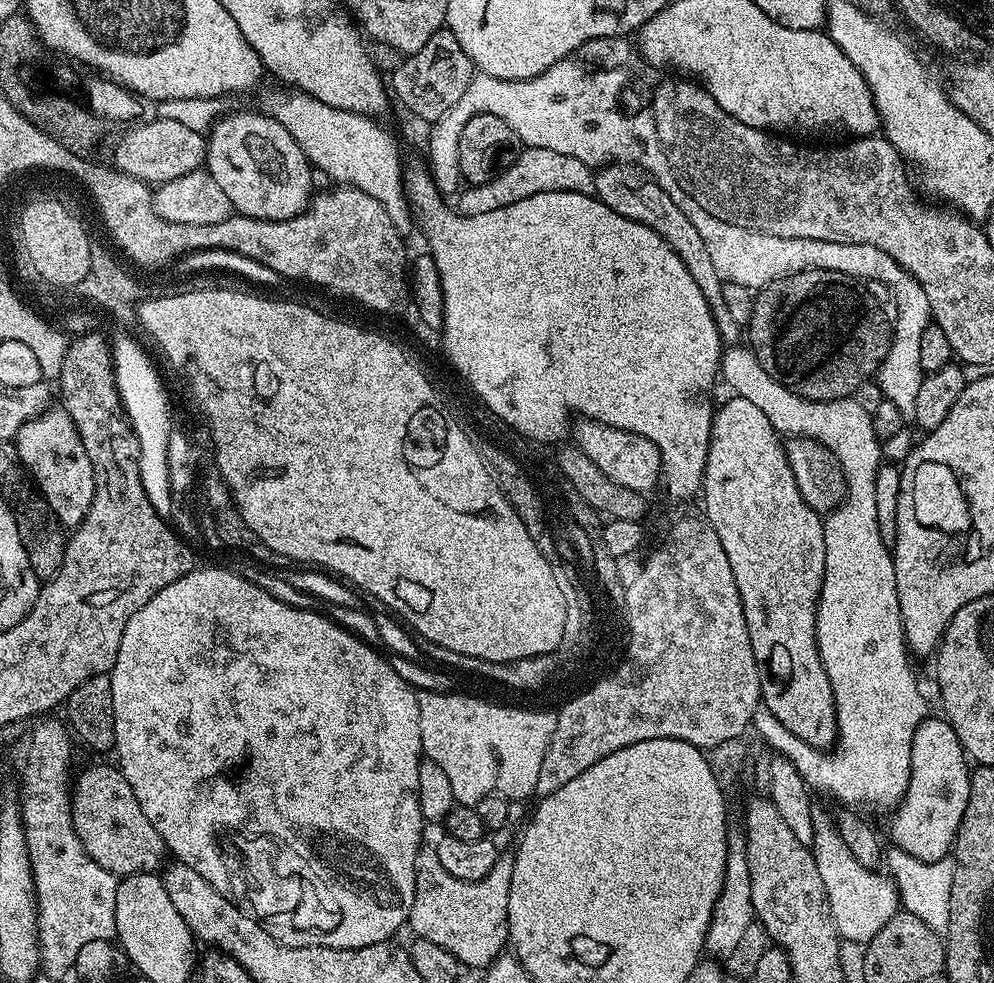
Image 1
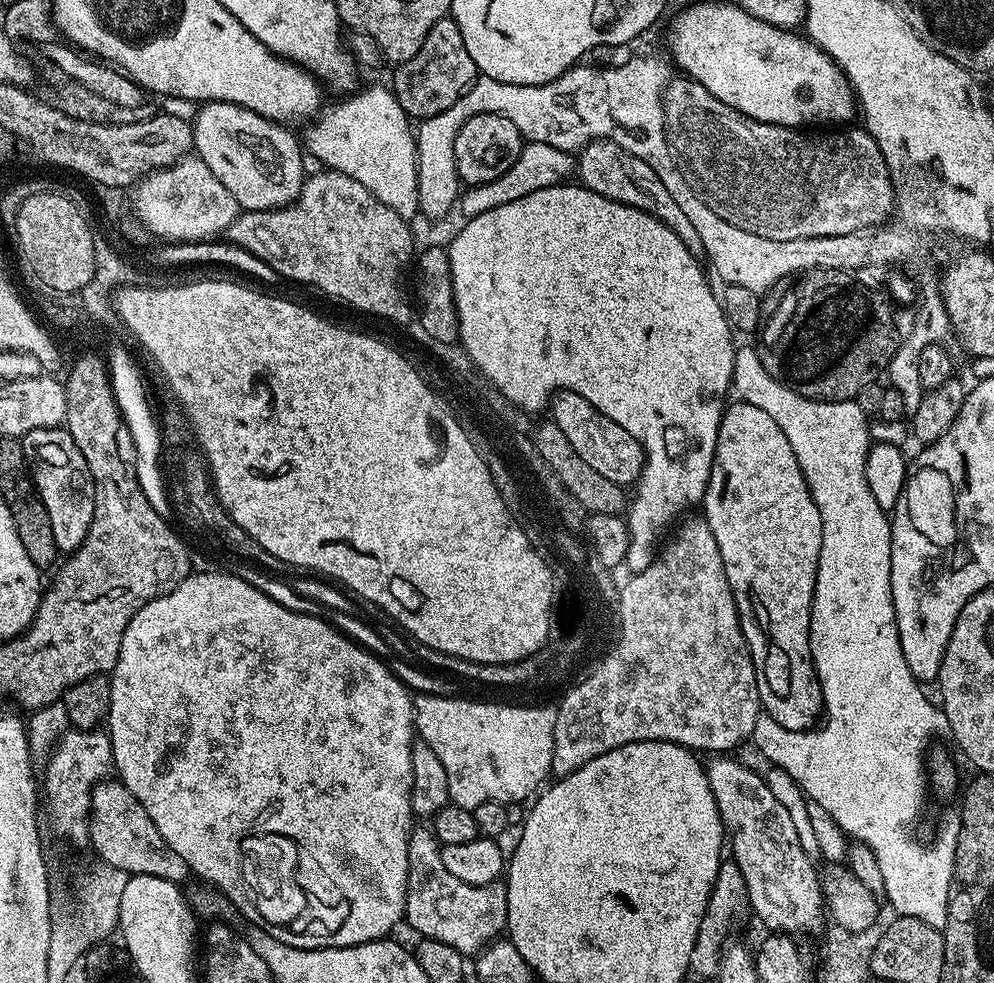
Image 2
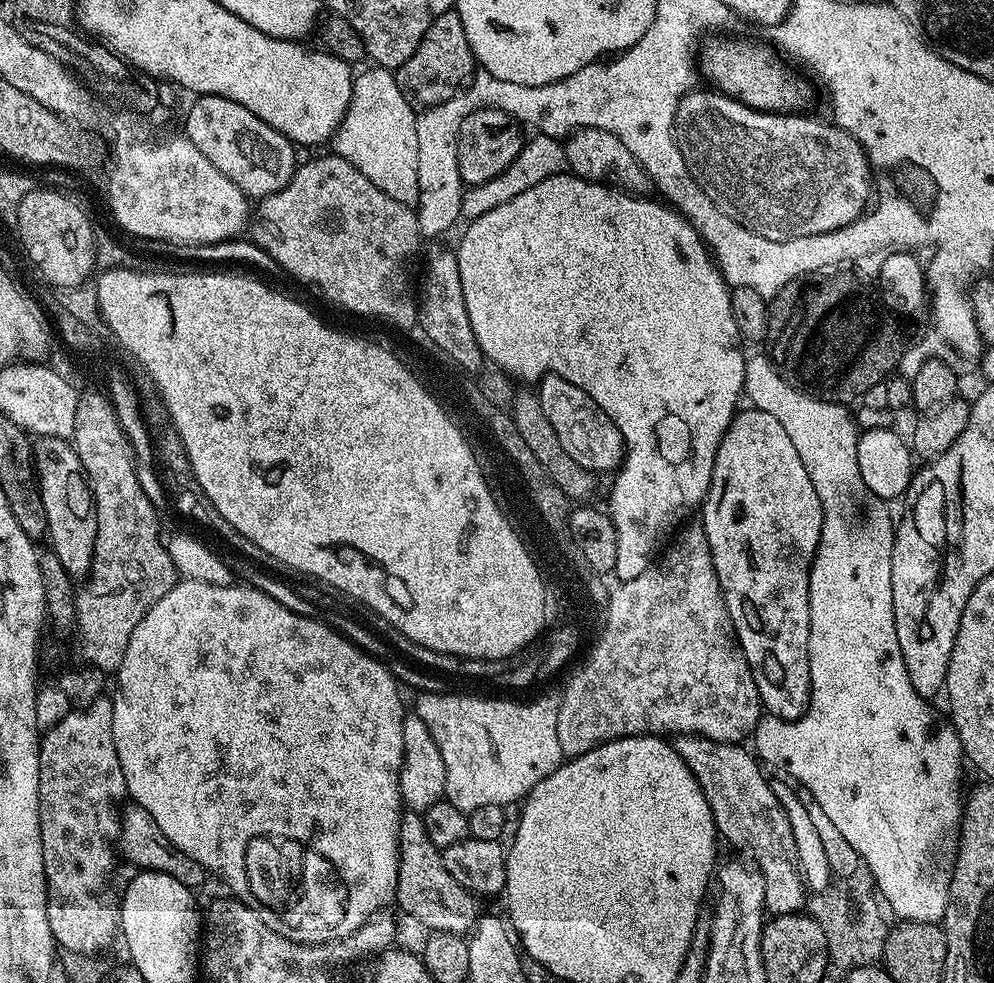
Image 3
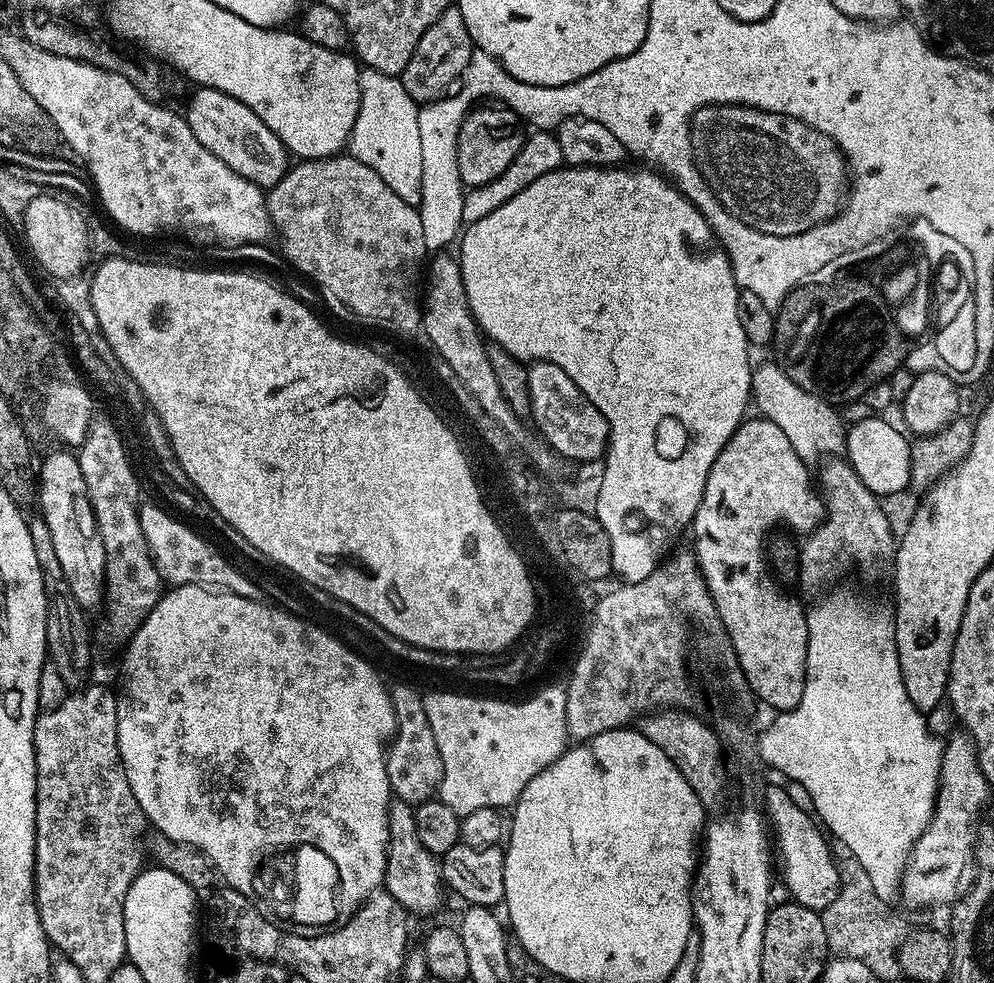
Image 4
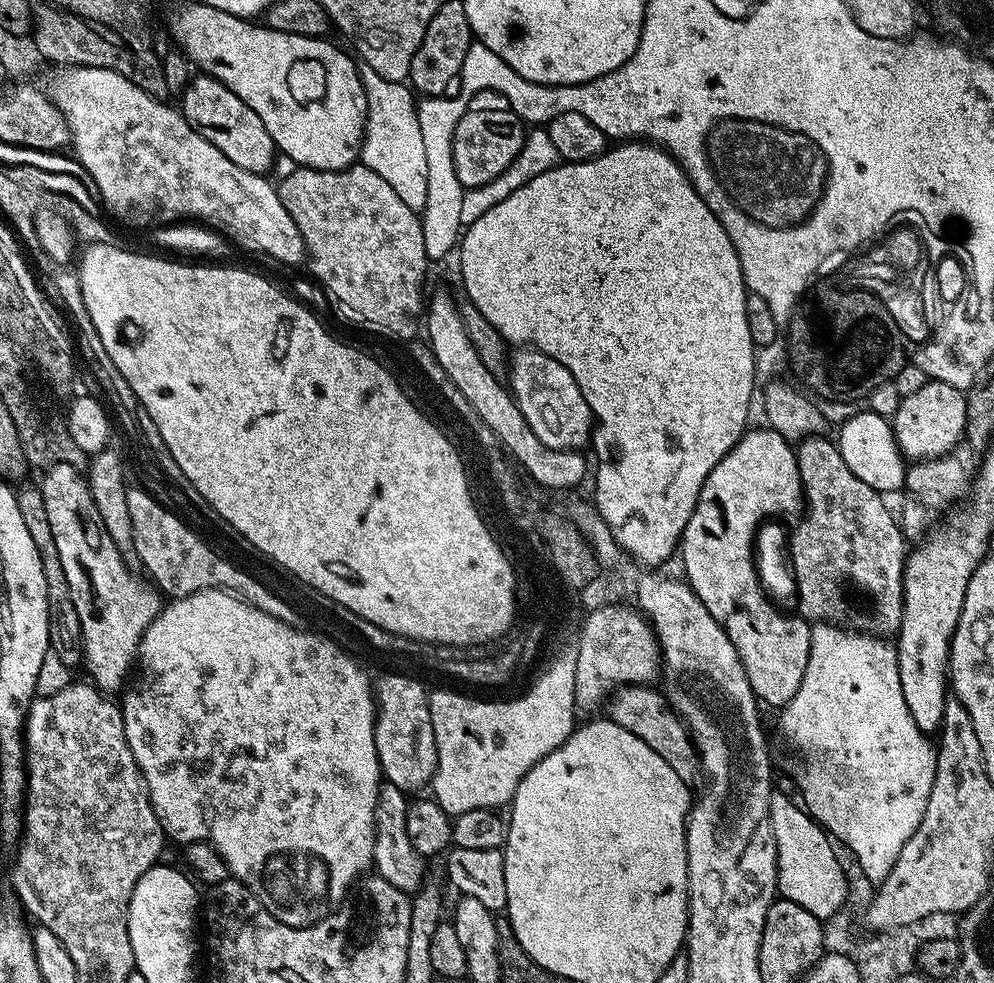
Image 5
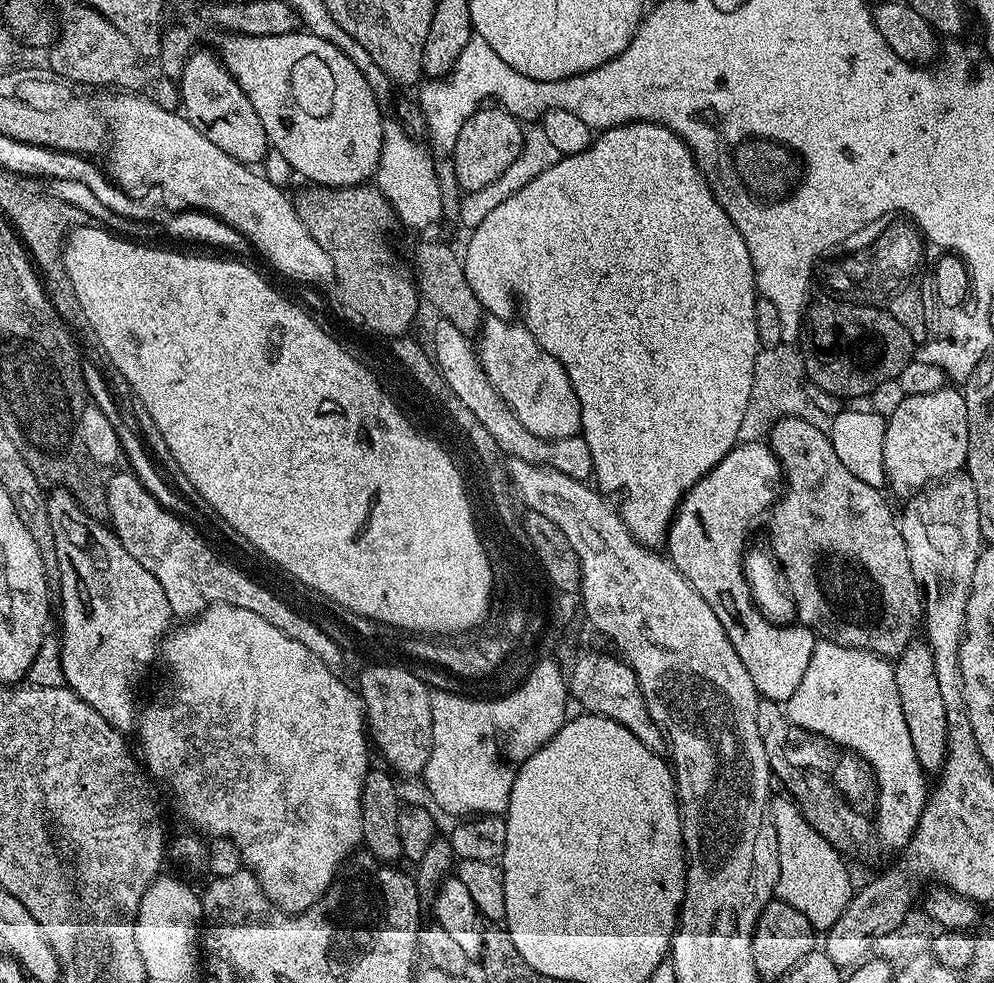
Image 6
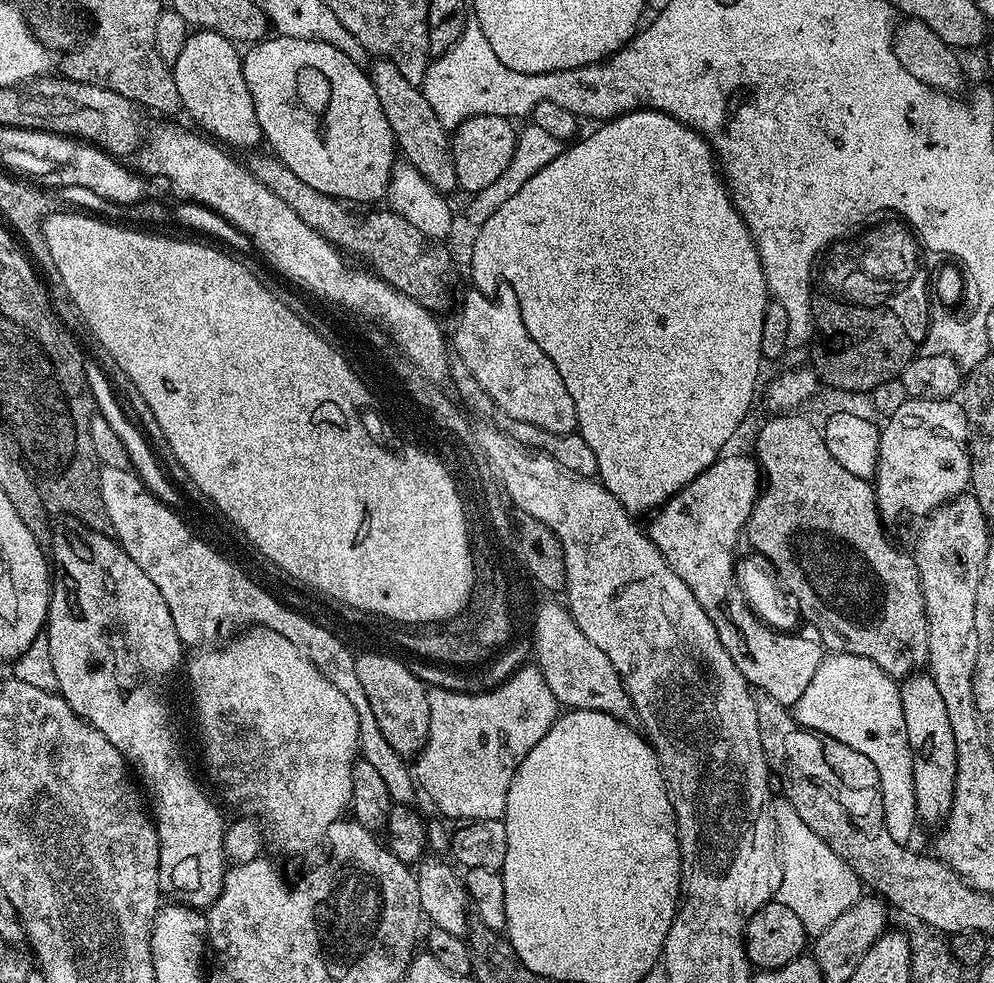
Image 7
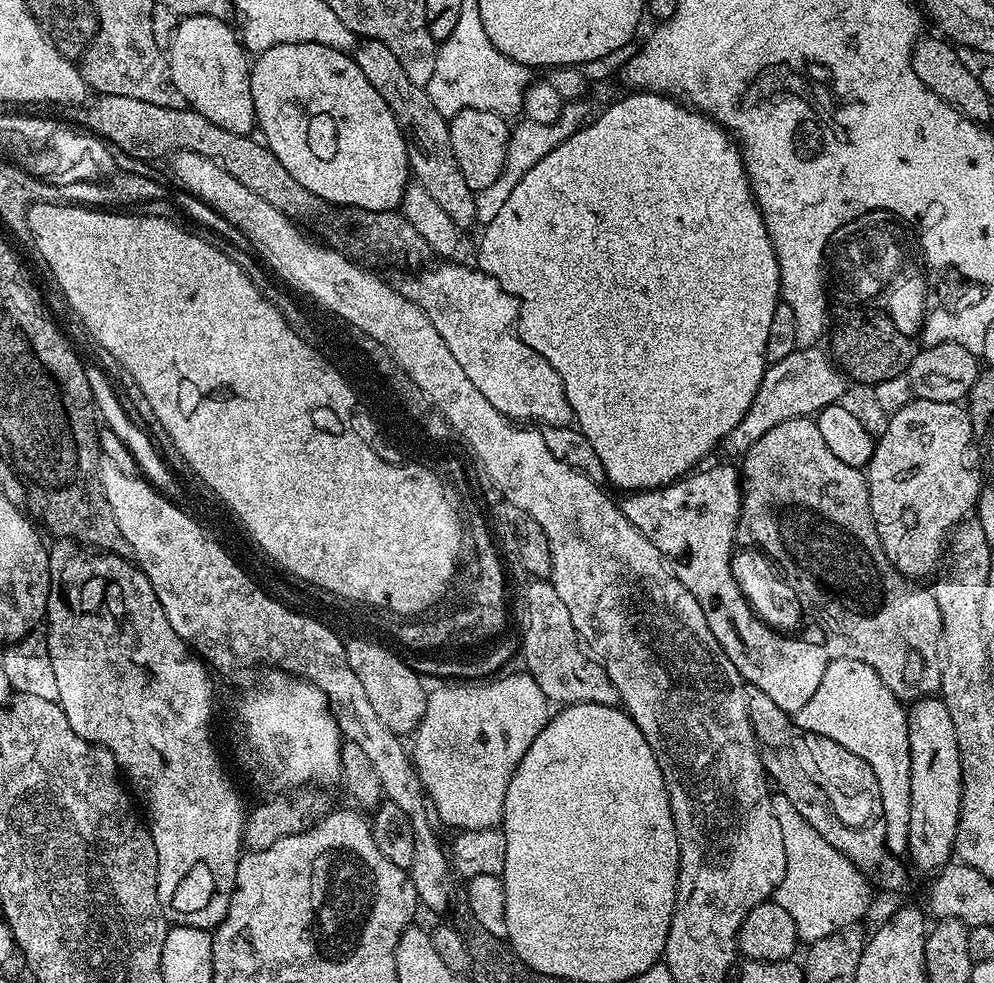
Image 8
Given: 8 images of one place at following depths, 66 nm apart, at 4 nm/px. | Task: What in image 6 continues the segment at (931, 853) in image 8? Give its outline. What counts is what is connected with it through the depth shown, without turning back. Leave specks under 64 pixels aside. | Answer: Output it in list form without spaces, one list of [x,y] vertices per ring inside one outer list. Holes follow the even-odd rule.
[[[913,642],[906,646],[906,650],[898,657],[894,664],[896,670],[896,681],[898,682],[898,702],[902,702],[902,718],[906,718],[906,730],[910,730],[910,742],[914,742],[914,754],[918,754],[918,762],[921,764],[921,769],[926,774],[939,773],[941,766],[946,758],[946,709],[942,703],[942,694],[938,686],[938,674],[934,674],[934,654],[932,648],[926,642]]]

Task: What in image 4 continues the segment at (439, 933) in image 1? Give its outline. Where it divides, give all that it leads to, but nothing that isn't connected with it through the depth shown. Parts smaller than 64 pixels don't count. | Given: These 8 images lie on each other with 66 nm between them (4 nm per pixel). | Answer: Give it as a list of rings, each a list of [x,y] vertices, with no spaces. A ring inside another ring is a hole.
[[[393,799],[388,807],[388,861],[383,887],[409,914],[432,912],[444,900],[446,885],[442,879],[440,860],[418,840],[418,826],[414,826],[413,805]]]

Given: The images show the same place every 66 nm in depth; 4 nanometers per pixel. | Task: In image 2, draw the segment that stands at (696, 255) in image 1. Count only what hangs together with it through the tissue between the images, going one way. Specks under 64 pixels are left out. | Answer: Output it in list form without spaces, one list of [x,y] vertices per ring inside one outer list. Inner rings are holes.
[[[610,139],[591,140],[585,148],[580,149],[578,159],[580,161],[575,161],[574,172],[579,183],[585,188],[594,190],[594,194],[602,194],[602,198],[610,198],[614,202],[634,206],[634,210],[642,210],[658,218],[666,226],[670,226],[670,230],[674,230],[678,238],[682,238],[686,250],[697,254],[703,253],[702,238],[698,238],[698,230],[694,230],[690,218],[686,218],[683,204],[674,202],[670,190],[662,186],[662,178],[658,178],[658,174],[654,174],[654,170],[650,170],[650,166],[646,166],[642,158],[634,158],[634,154],[622,150],[618,142]]]

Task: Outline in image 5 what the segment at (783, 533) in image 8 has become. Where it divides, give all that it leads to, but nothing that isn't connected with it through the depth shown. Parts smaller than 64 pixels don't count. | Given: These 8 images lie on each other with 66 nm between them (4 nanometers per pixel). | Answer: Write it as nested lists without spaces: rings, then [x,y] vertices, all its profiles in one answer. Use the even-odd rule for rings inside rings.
[[[817,434],[814,436],[805,436],[795,445],[794,453],[798,464],[798,474],[804,487],[804,502],[806,507],[799,517],[800,525],[796,529],[791,529],[790,539],[787,541],[787,559],[790,561],[792,576],[795,580],[795,599],[800,599],[799,615],[809,622],[827,622],[835,624],[838,628],[847,628],[854,632],[866,632],[870,636],[881,638],[892,638],[899,633],[900,623],[902,622],[902,610],[904,609],[904,562],[906,559],[906,537],[902,531],[901,525],[896,525],[896,520],[892,517],[892,512],[888,509],[888,504],[881,493],[875,492],[870,486],[862,482],[846,466],[842,454],[837,445],[827,440],[827,435]]]

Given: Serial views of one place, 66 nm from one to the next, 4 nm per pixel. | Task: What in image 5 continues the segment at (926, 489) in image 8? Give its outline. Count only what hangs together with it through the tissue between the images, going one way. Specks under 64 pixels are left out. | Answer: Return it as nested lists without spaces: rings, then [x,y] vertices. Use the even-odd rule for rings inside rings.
[[[929,379],[920,390],[901,399],[898,410],[895,416],[891,417],[890,423],[896,444],[909,461],[938,460],[965,439],[968,426],[968,397],[961,389],[947,385],[946,382]]]

